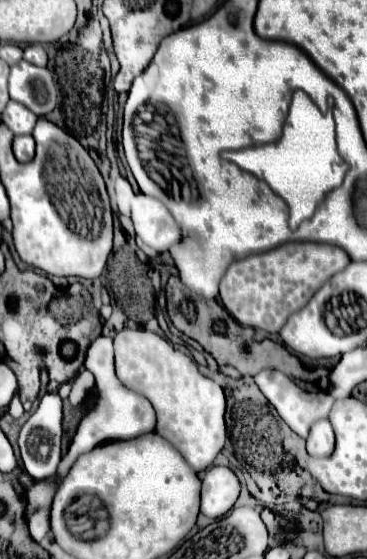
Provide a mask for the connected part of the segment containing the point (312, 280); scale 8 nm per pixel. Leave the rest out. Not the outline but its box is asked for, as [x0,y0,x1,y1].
[220,242,350,334]

